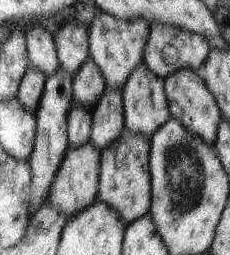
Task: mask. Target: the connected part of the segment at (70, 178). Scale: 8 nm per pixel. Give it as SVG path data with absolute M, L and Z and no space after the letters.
M87 140L79 147L67 149L67 155L50 189L53 201L64 209L67 219L91 205L93 200L99 197L101 158L103 155L91 140Z

